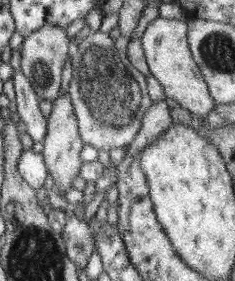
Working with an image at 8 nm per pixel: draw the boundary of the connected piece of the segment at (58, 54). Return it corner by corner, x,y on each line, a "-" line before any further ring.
44,26
30,35
24,36
21,49
21,68
24,77
30,81
34,92
40,99
55,100
60,96
62,70
68,59
70,38
66,29
57,26

